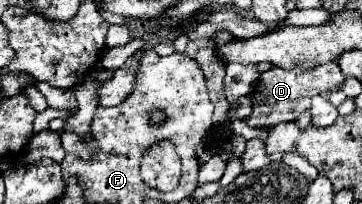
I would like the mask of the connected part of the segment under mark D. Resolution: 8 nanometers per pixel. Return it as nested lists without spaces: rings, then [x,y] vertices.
[[[325,63],[313,69],[291,69],[291,71],[281,69],[281,67],[271,67],[259,77],[259,83],[253,93],[253,101],[255,101],[253,111],[245,121],[249,127],[263,125],[267,129],[283,121],[297,121],[301,113],[309,111],[313,95],[339,91],[343,83],[345,83],[345,77],[337,63]]]

